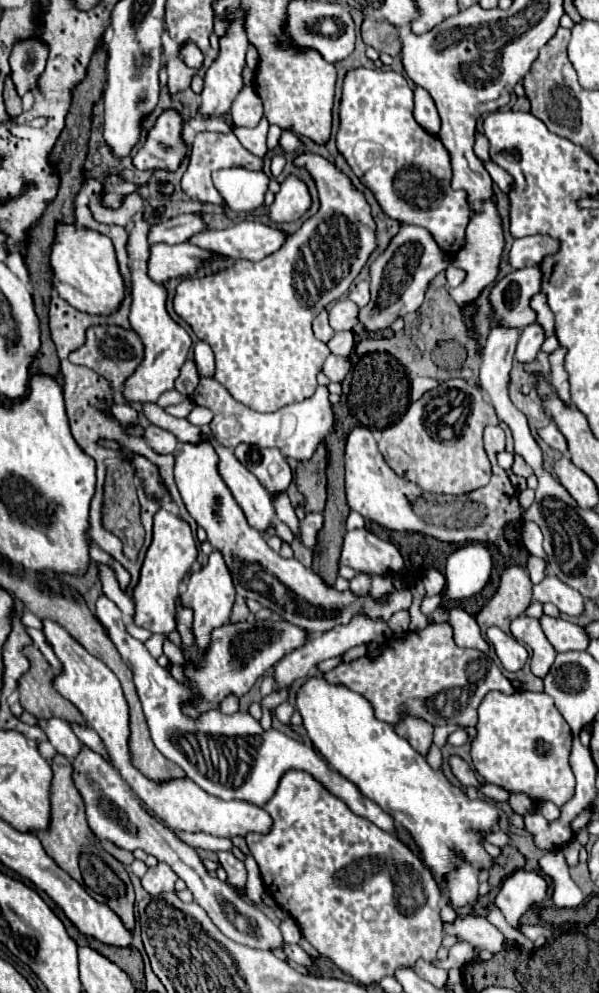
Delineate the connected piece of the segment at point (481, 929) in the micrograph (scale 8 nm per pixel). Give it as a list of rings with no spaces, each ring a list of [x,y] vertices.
[[[477,915],[457,917],[453,923],[443,923],[443,929],[447,935],[471,943],[475,951],[487,949],[491,953],[497,953],[499,951],[497,947],[503,945],[503,933],[497,927],[493,927],[485,917]]]

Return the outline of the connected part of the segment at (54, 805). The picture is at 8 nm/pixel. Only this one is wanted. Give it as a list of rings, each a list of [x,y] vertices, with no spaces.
[[[57,753],[51,761],[49,761],[51,769],[53,769],[53,779],[51,779],[51,821],[49,827],[39,831],[39,839],[45,845],[45,851],[65,869],[69,871],[69,875],[73,877],[84,888],[81,871],[79,871],[80,855],[84,852],[85,847],[89,845],[89,837],[91,830],[87,824],[85,807],[83,801],[77,793],[77,789],[73,787],[71,781],[71,761],[67,757],[63,757],[61,753]]]

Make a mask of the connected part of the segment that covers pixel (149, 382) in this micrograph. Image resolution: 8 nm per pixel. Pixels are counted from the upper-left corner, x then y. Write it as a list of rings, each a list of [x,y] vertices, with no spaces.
[[[145,219],[135,221],[133,229],[129,229],[129,243],[127,243],[127,251],[129,251],[129,259],[131,259],[131,281],[133,281],[133,287],[131,287],[133,303],[131,303],[129,323],[131,323],[131,329],[141,337],[145,353],[143,353],[143,361],[141,361],[139,369],[135,369],[135,373],[125,381],[123,397],[125,397],[125,401],[139,401],[139,403],[143,403],[143,401],[157,403],[161,393],[173,389],[173,381],[179,375],[179,369],[185,363],[187,353],[191,349],[189,333],[181,325],[177,325],[165,309],[165,299],[167,299],[165,287],[159,283],[153,283],[147,275],[149,225],[151,223]]]

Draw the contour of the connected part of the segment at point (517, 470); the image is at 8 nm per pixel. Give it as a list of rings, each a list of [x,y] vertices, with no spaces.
[[[517,454],[514,455],[514,462],[511,470],[514,474],[525,477],[526,479],[533,474],[531,467]]]

